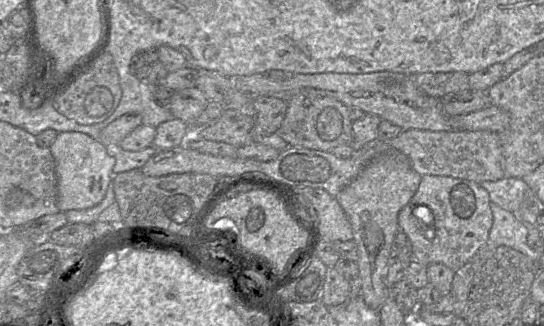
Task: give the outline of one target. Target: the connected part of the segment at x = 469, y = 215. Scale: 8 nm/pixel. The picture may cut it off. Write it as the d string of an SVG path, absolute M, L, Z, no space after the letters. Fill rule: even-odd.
M423 175L417 191L398 214L398 226L411 242L413 259L425 266L434 263L444 264L453 271L461 268L487 243L492 223L490 197L485 189L470 180L438 175ZM418 206L426 206L432 211L434 215L433 223L429 223L428 217L425 217L423 222L414 216L413 210Z

